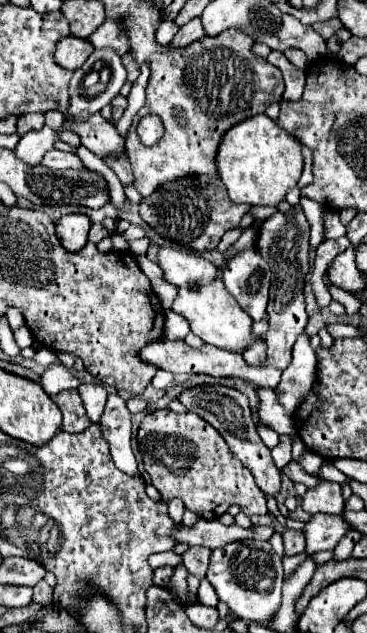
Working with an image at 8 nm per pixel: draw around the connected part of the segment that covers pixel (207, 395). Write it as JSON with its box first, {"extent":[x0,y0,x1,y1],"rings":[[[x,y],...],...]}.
{"extent":[176,385,280,495],"rings":[[[200,385],[200,387],[190,387],[184,389],[178,397],[176,397],[188,411],[198,413],[204,421],[208,421],[214,429],[218,429],[218,433],[224,437],[224,441],[228,443],[230,451],[252,471],[256,485],[266,493],[266,495],[276,495],[280,491],[280,471],[276,469],[270,449],[262,443],[258,431],[256,431],[256,423],[254,417],[250,415],[250,407],[248,407],[248,397],[232,387],[224,387],[224,385]]]}

